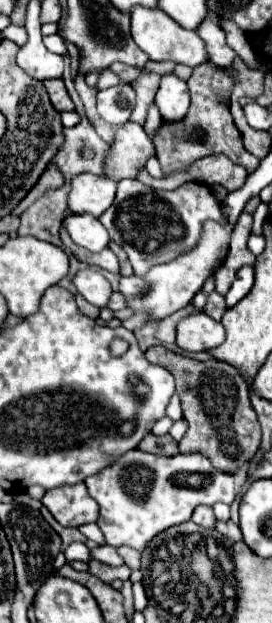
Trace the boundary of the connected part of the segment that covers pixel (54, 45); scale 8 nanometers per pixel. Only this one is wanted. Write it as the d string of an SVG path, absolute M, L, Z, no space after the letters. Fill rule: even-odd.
M59 34L45 36L45 38L43 38L43 42L45 42L47 50L51 50L51 52L55 52L55 54L61 54L61 56L65 56L65 54L67 54L67 48L65 48L65 44L63 44L63 40L61 40L61 36L59 36Z

